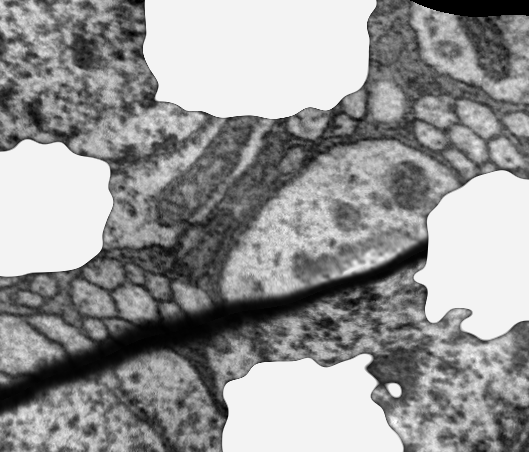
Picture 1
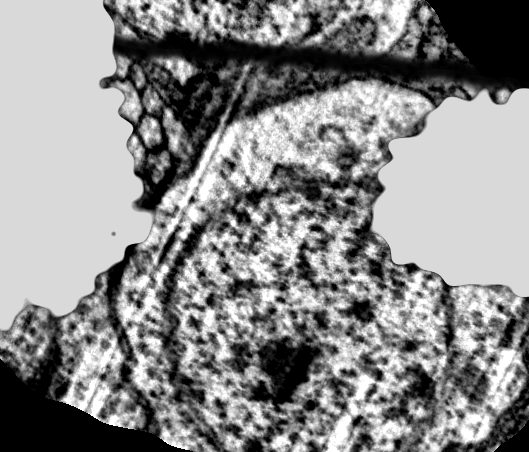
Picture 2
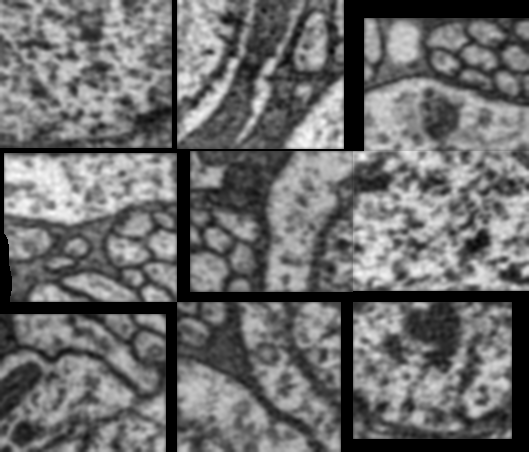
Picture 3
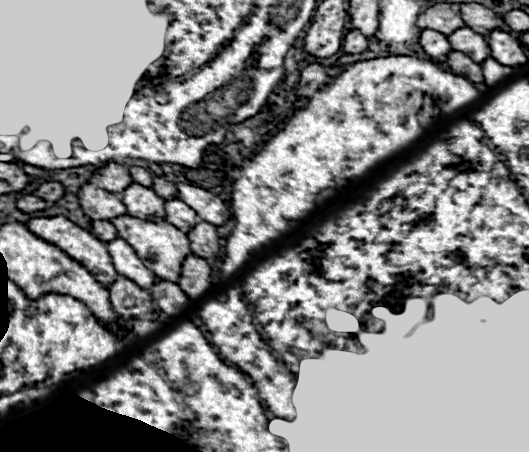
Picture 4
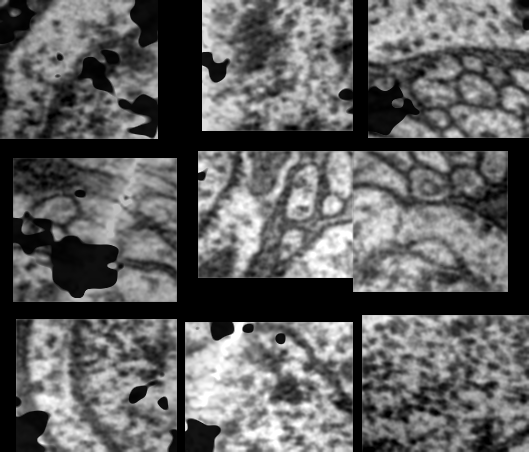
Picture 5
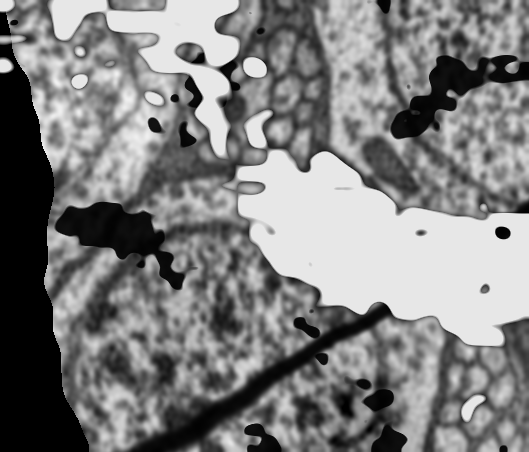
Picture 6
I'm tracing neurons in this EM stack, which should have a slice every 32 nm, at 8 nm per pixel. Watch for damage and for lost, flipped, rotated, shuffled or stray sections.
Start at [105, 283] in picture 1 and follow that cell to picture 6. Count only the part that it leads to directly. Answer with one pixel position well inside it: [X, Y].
[306, 64]

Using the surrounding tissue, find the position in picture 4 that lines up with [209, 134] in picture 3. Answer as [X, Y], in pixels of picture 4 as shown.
[212, 103]

